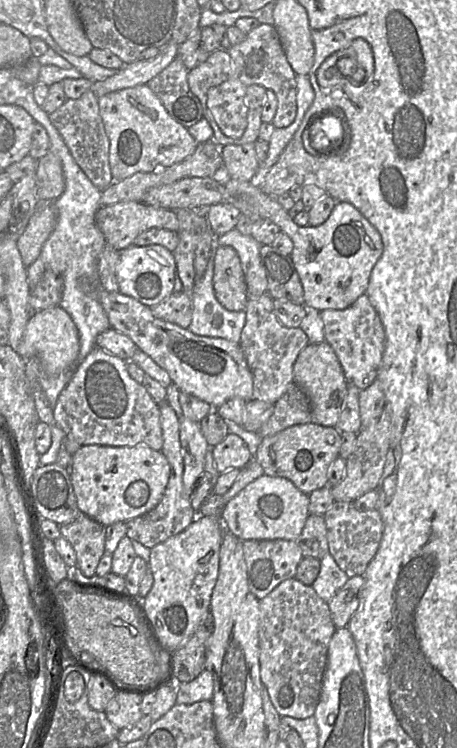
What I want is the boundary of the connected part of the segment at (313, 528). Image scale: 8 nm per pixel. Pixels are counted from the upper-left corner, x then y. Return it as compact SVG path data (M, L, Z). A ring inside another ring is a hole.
M309 515L297 542L304 557L321 560L326 554L330 554L324 516Z

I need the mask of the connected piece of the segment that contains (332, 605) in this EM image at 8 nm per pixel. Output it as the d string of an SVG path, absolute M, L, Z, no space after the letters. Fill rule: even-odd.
M363 575L351 577L327 602L331 619L336 628L347 627L350 618L359 606L360 593L364 584Z

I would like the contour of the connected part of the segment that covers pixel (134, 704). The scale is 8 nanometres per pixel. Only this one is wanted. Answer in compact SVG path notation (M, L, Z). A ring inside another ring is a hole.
M116 693L104 710L107 719L118 730L134 725L143 716L140 710L142 698L137 694Z

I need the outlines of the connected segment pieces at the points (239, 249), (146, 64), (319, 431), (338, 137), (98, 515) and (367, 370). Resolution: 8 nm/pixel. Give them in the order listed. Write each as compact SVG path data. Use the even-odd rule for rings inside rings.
M233 229L217 239L218 246L233 248L240 259L247 285L248 298L256 299L267 292L267 278L261 263L262 244L251 236L241 234Z
M168 43L159 55L151 60L137 60L124 64L115 75L93 82L90 90L101 97L120 89L147 84L177 57L179 45Z
M312 422L297 424L263 438L254 459L262 466L265 475L287 478L300 491L309 495L328 486L328 470L339 457L341 443L342 434L335 427Z
M332 112L318 116L310 132L310 141L319 153L330 153L346 141L346 126L343 119Z
M90 444L81 446L72 455L69 475L81 514L106 527L116 522L128 522L156 507L170 477L170 464L161 451L145 445L128 447Z
M363 294L350 307L325 310L320 312L320 316L324 324L325 341L336 354L348 387L366 389L377 378L386 345L384 327L369 297Z

